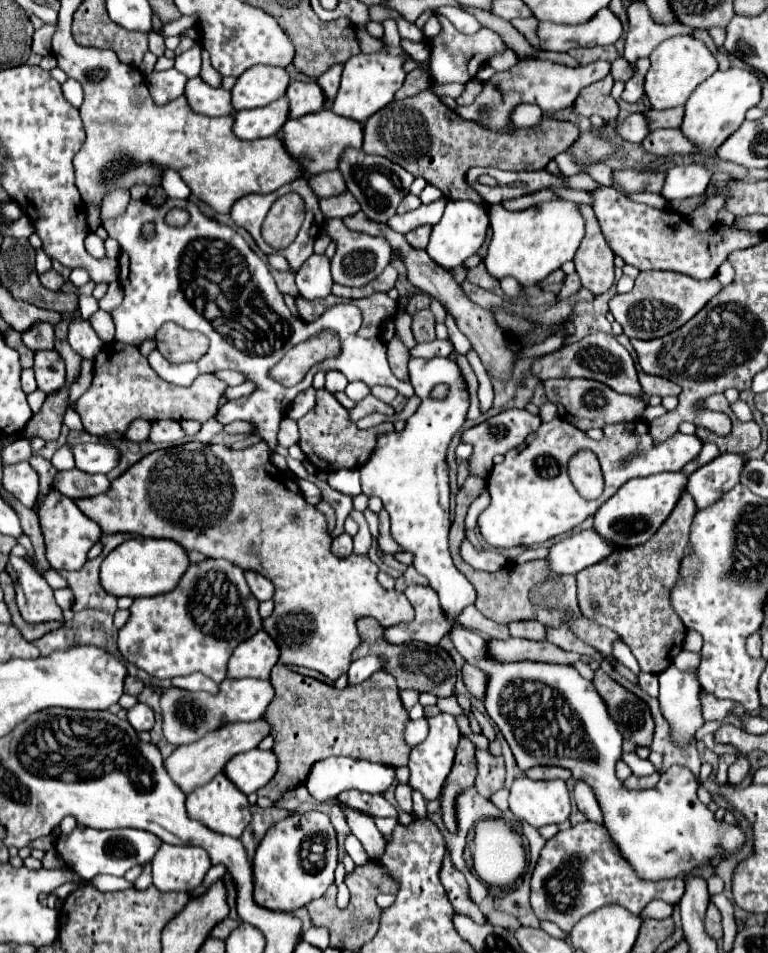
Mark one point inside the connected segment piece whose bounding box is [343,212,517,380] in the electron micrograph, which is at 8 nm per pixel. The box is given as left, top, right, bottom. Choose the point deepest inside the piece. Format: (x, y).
(478, 325)

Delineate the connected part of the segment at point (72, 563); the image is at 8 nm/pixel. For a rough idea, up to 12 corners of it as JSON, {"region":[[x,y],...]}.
{"region":[[55,488],[37,506],[51,568],[79,570],[101,528]]}

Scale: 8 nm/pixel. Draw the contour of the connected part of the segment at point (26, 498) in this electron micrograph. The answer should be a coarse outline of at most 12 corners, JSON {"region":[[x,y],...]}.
{"region":[[29,462],[3,464],[3,488],[35,508],[39,476]]}

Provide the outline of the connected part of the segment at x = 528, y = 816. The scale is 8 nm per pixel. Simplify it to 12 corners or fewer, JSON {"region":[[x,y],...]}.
{"region":[[517,778],[509,810],[533,828],[571,814],[563,780]]}

